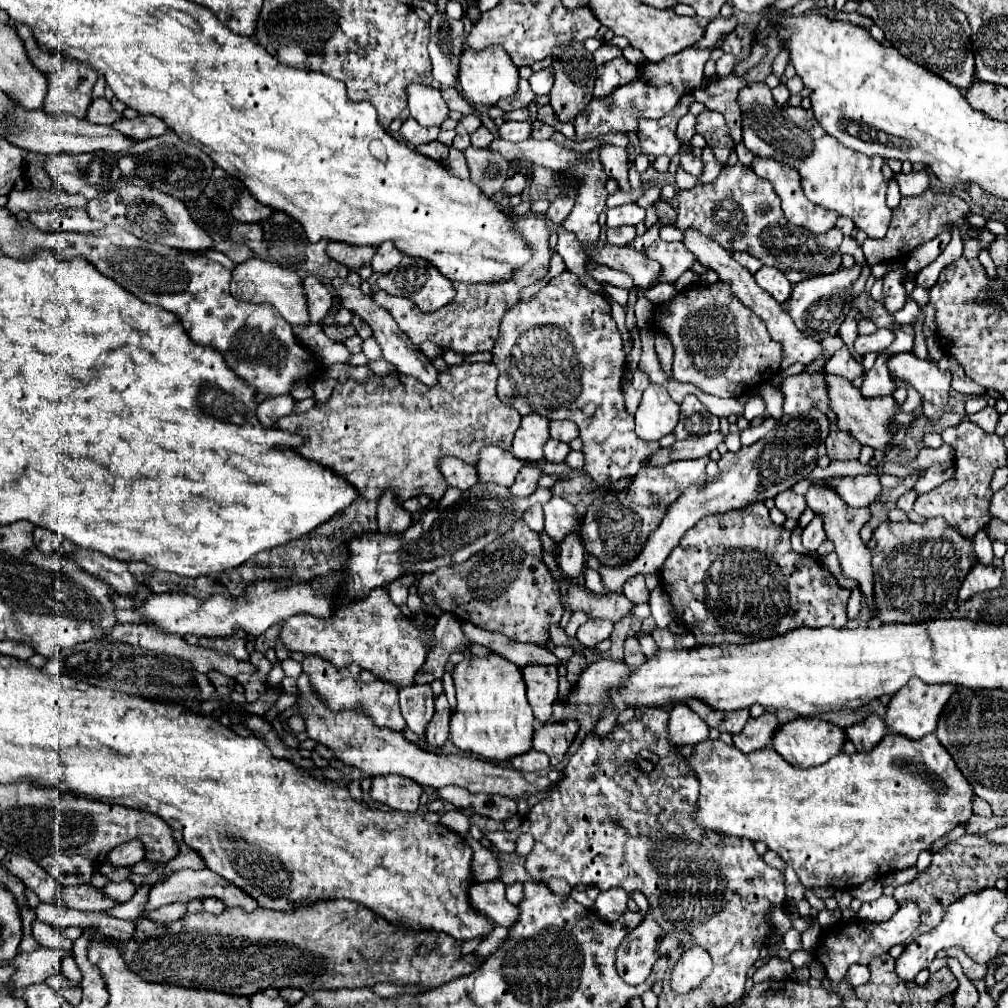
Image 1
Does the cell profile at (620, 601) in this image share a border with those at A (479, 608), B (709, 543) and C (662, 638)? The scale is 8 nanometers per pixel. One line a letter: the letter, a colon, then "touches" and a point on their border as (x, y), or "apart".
A: touches (562, 602)
B: apart
C: apart

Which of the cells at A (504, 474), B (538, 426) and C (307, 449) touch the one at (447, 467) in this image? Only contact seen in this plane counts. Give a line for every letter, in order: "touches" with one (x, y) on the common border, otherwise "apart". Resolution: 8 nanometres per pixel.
A: touches (478, 473)
B: apart
C: touches (452, 456)

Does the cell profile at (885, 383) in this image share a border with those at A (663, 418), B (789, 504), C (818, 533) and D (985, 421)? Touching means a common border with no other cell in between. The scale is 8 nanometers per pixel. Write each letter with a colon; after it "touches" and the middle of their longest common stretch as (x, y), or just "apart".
A: apart
B: apart
C: apart
D: apart

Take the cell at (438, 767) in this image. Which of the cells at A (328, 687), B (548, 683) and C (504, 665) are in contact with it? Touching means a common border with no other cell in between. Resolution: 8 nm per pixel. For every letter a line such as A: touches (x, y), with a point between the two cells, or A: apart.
A: touches (347, 709)
B: apart
C: touches (483, 758)

